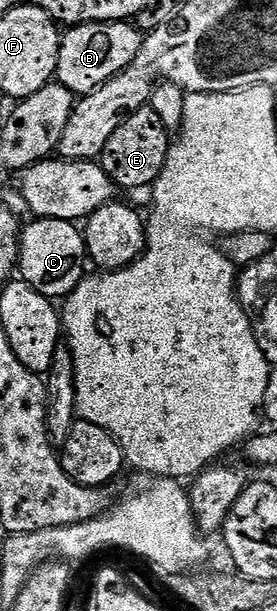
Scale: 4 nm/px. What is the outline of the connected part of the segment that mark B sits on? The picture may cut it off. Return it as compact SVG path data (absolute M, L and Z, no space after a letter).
M132 22L78 24L69 27L60 37L55 79L77 97L86 96L89 92L98 90L98 86L114 78L122 70L126 70L130 62L134 62L141 39L141 29Z

